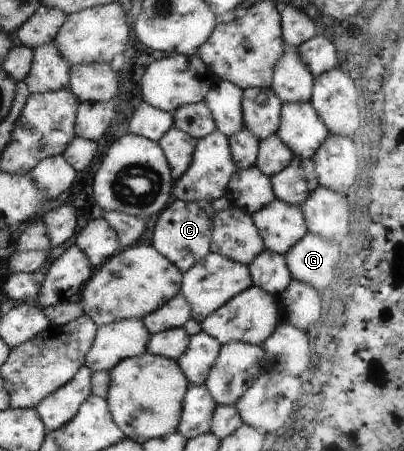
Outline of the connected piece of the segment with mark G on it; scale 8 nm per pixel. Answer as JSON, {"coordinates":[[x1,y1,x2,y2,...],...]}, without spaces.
{"coordinates":[[308,234,285,255,287,265,294,280,324,291,342,255,341,244,326,240,318,235]]}

